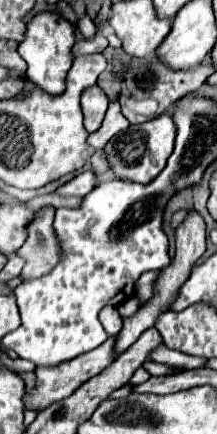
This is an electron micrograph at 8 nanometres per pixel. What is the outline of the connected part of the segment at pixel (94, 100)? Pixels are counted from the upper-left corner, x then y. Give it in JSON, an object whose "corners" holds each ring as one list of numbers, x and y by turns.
{"corners":[[93,85,93,87,85,89,85,93,81,95,81,107,83,107,83,115,85,115,83,125,85,125,87,133,95,133,101,127,101,121,109,107,107,95,97,85]]}

